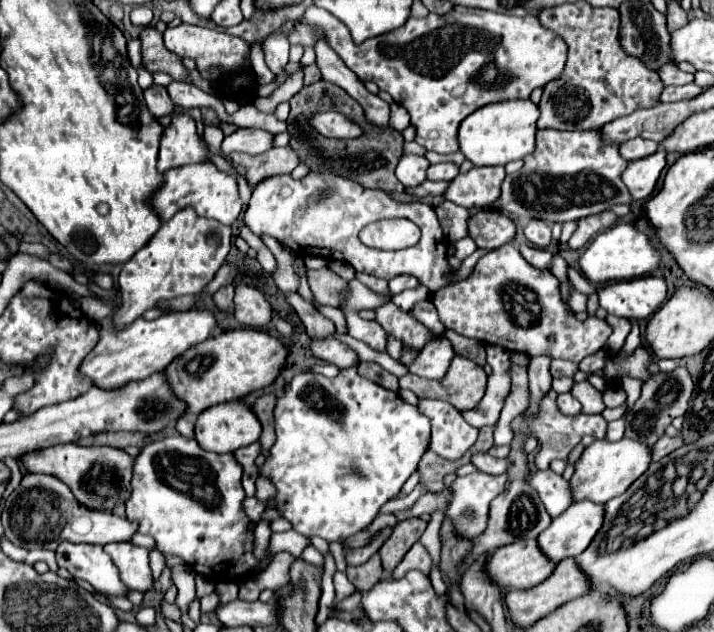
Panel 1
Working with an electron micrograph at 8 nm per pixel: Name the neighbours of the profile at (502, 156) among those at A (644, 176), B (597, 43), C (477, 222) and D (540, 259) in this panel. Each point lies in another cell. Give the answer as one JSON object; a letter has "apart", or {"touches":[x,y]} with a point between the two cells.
{"A":"apart","B":{"touches":[539,116]},"C":"apart","D":"apart"}

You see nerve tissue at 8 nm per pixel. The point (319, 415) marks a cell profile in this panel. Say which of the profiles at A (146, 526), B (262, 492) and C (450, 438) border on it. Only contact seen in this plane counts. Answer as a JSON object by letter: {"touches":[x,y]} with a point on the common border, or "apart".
{"A":{"touches":[301,533]},"B":{"touches":[271,482]},"C":{"touches":[427,418]}}

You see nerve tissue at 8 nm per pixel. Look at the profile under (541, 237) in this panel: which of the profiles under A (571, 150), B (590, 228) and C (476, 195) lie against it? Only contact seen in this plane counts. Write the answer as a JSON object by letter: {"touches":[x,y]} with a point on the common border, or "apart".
{"A":{"touches":[541,220]},"B":"apart","C":"apart"}

